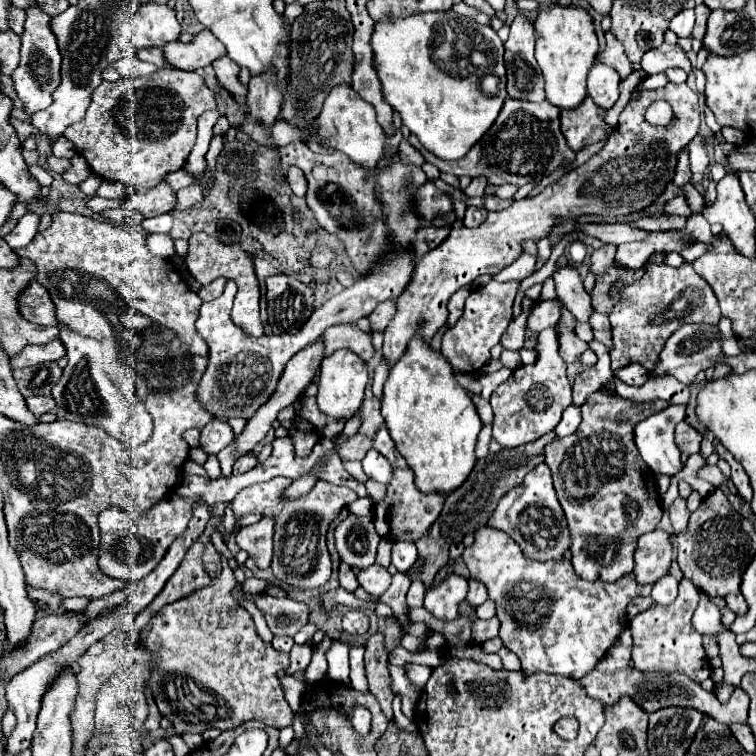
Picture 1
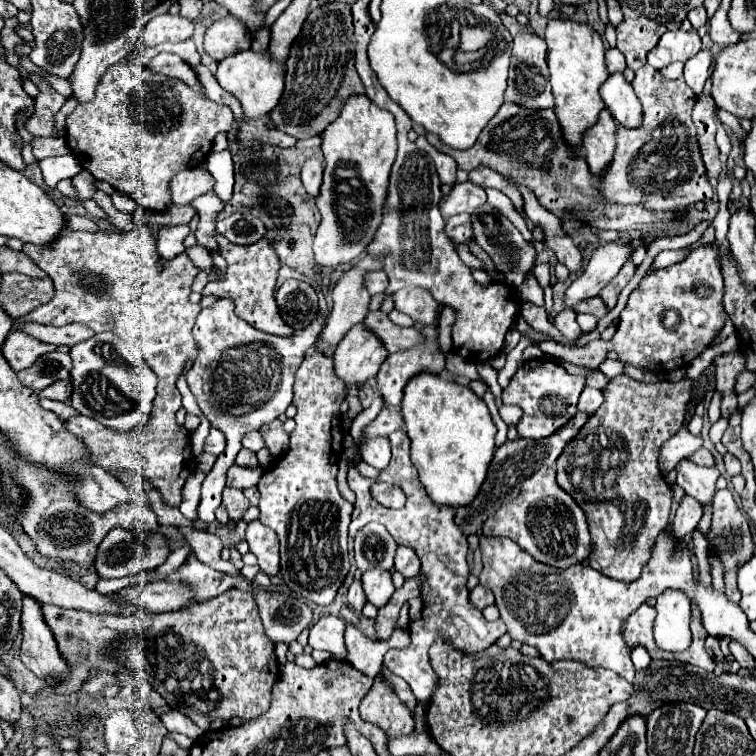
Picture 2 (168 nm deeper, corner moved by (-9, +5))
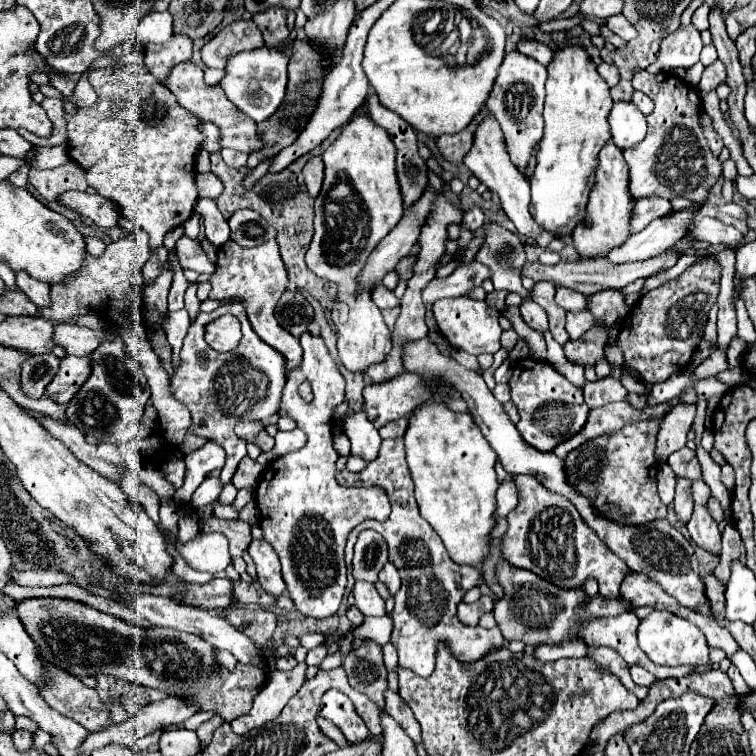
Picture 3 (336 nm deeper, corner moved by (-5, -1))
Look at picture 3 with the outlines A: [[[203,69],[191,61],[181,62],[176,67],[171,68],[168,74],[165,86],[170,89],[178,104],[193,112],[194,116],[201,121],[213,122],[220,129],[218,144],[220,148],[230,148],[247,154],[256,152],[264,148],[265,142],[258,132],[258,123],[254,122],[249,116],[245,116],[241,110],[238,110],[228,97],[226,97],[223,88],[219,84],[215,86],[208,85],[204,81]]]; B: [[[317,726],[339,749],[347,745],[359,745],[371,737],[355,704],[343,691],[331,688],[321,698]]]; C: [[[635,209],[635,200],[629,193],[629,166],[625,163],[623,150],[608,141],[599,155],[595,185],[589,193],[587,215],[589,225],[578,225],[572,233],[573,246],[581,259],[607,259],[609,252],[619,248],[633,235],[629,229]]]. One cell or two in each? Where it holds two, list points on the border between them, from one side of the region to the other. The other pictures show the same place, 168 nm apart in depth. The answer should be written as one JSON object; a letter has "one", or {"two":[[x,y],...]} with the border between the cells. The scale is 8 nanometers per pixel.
{"A":"one","B":{"two":[[318,714],[329,719],[348,743]]},"C":"one"}

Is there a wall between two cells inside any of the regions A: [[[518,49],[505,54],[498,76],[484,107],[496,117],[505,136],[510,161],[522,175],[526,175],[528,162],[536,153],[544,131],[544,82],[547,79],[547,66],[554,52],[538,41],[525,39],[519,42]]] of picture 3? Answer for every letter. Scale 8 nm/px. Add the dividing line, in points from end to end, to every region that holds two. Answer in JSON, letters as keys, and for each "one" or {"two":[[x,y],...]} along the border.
{"A":{"two":[[516,50],[541,62],[546,67]]}}

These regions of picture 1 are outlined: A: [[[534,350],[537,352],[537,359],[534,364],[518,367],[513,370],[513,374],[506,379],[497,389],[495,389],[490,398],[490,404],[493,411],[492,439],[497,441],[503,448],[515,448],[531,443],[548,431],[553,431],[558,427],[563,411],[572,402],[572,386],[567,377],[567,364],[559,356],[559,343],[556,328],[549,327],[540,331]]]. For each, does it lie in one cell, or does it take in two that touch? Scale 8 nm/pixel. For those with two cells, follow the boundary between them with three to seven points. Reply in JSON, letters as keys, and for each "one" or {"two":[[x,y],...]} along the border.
{"A":"one"}

